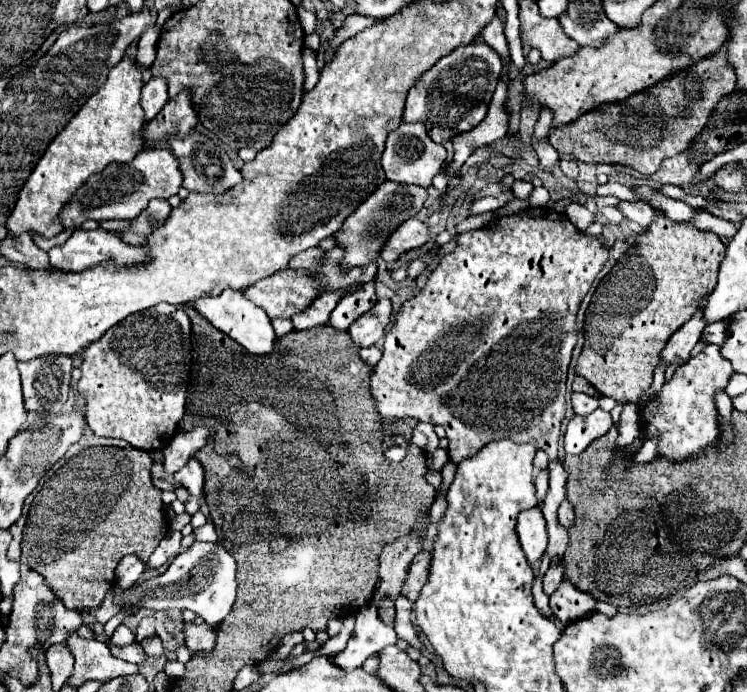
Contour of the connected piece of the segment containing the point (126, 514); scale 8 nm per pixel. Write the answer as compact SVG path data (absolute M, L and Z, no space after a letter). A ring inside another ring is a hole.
M90 447L82 453L78 453L76 457L68 459L54 475L52 475L52 489L60 489L62 491L62 517L58 517L58 523L62 519L62 533L60 533L60 543L72 543L70 551L62 551L62 555L58 555L58 559L46 559L46 563L38 563L38 559L30 559L30 555L22 555L22 559L26 559L26 563L30 563L30 569L34 569L36 573L40 573L44 577L44 581L50 585L50 589L58 595L58 599L72 611L82 611L82 609L98 609L104 601L104 597L108 595L108 591L112 589L114 585L114 569L116 565L120 563L120 559L124 555L136 555L140 557L142 561L146 561L154 549L158 547L158 543L166 537L168 533L168 521L166 521L166 513L164 513L164 503L162 503L162 491L158 487L152 485L152 479L150 479L150 467L152 467L152 459L150 459L150 453L142 451L142 449L120 449L120 447ZM90 523L94 523L94 527L86 527Z

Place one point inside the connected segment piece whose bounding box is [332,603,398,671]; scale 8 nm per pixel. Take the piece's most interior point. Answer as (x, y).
(370, 635)

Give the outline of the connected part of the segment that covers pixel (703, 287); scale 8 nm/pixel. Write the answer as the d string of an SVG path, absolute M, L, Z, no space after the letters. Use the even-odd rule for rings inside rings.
M656 217L648 231L638 235L638 243L622 255L598 285L586 311L586 343L578 357L576 375L584 377L604 397L614 397L618 403L636 403L652 387L652 371L662 357L666 341L694 315L700 299L716 287L716 273L724 251L726 245L716 233L698 231L690 223L676 223L668 217Z

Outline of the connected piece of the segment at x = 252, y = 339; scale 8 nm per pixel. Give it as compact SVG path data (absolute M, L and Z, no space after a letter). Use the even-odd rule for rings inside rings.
M226 289L220 295L216 295L216 299L198 299L196 303L186 303L190 307L194 307L200 315L204 315L216 329L220 329L222 333L226 333L228 337L232 337L234 341L238 341L246 351L256 353L256 355L266 355L272 353L274 347L274 339L276 333L272 329L272 323L268 319L268 315L256 307L252 301L248 301L244 297L244 291L234 291L234 289Z

